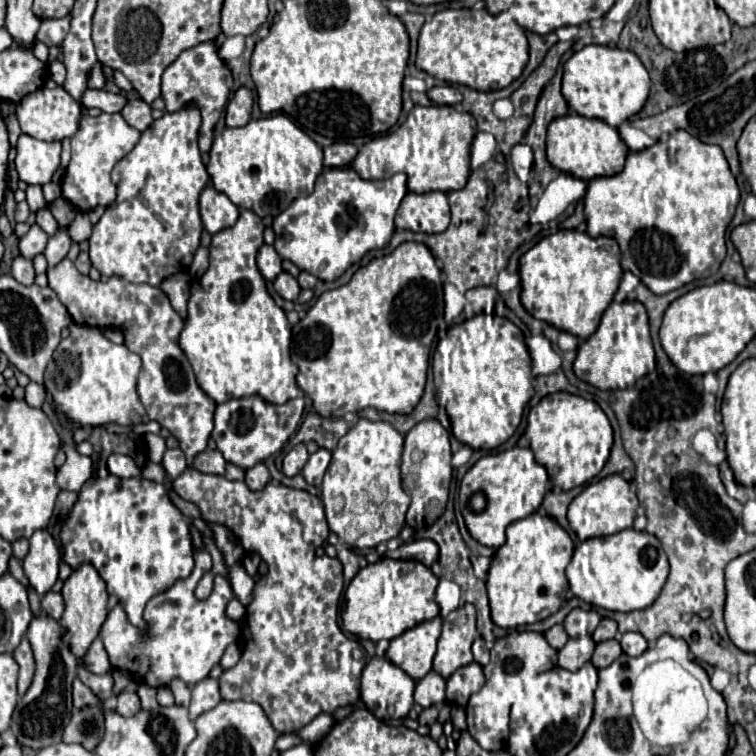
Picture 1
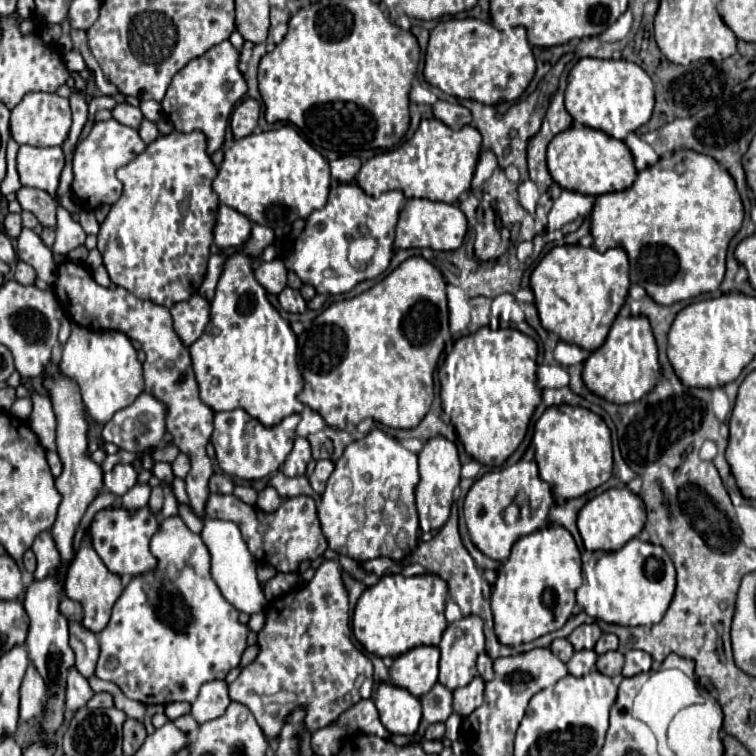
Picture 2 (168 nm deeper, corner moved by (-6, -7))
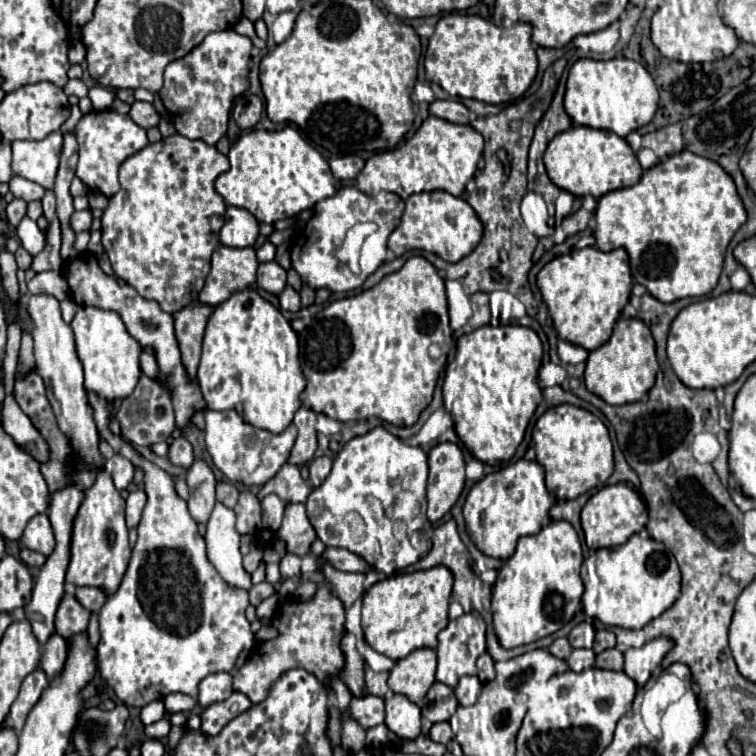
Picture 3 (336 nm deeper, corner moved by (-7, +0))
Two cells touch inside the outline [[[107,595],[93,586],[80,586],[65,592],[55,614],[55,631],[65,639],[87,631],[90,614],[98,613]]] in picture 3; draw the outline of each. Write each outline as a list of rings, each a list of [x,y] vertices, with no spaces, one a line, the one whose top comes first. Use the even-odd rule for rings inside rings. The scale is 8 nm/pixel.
[[[80,586],[73,588],[77,600],[84,606],[89,613],[98,613],[105,602],[107,601],[107,595],[104,594],[104,590],[93,586]]]
[[[68,589],[61,598],[55,614],[56,633],[69,639],[71,636],[86,632],[90,614],[77,600],[73,589]]]

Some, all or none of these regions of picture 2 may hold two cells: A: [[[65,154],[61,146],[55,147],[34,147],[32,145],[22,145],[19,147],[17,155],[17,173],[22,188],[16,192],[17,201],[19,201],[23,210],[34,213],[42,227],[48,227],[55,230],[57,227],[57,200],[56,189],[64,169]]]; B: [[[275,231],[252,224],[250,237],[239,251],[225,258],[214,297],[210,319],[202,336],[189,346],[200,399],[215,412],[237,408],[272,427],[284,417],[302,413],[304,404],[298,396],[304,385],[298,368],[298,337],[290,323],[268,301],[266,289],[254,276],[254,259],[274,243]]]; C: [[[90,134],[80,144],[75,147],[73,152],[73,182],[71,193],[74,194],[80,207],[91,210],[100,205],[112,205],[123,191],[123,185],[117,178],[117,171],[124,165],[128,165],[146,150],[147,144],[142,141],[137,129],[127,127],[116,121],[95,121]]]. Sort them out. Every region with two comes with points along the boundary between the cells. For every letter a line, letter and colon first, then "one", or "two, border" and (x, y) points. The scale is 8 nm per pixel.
A: two, border (23, 187), (40, 188), (55, 198)
B: one
C: one

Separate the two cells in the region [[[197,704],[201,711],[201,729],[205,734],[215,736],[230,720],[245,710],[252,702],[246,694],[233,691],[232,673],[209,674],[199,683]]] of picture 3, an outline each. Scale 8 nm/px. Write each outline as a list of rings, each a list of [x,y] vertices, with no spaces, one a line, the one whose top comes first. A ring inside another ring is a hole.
[[[213,673],[199,683],[196,701],[202,710],[215,702],[227,700],[233,692],[232,673]]]
[[[234,691],[227,700],[215,702],[199,712],[201,715],[200,730],[205,734],[215,736],[230,720],[245,710],[250,710],[251,705],[252,702],[246,694]]]

